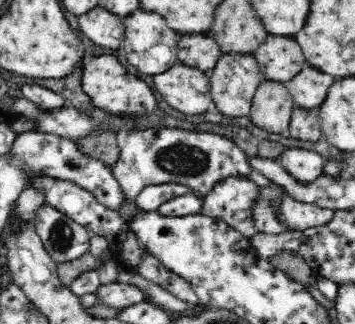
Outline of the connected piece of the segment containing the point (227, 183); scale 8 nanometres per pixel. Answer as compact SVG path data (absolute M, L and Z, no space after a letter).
M227 177L216 183L211 191L201 195L199 213L223 220L227 225L250 238L256 233L251 218L239 220L234 215L237 211L249 210L253 201L257 199L257 187L257 184L247 177Z

